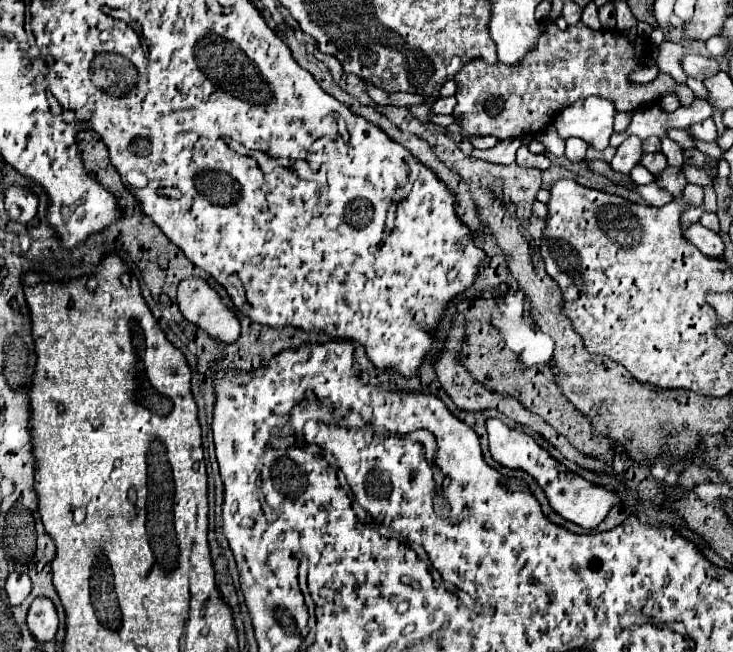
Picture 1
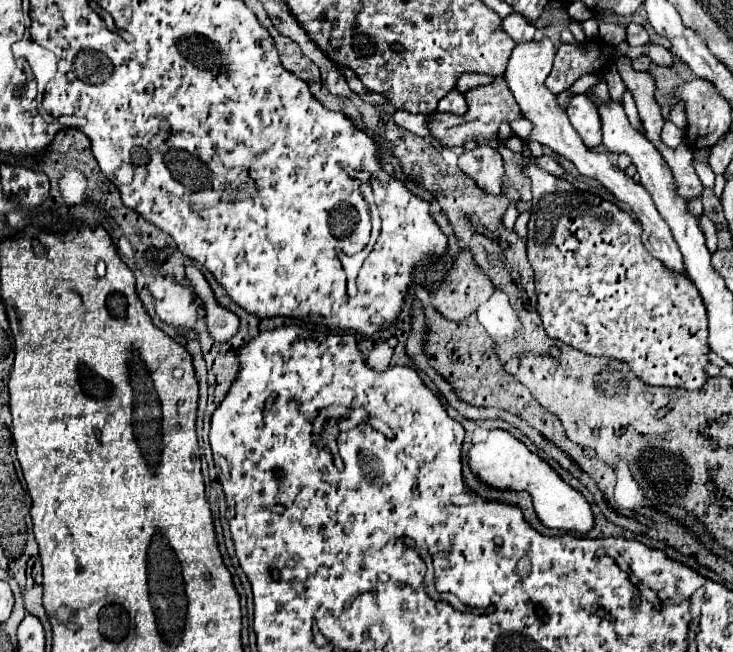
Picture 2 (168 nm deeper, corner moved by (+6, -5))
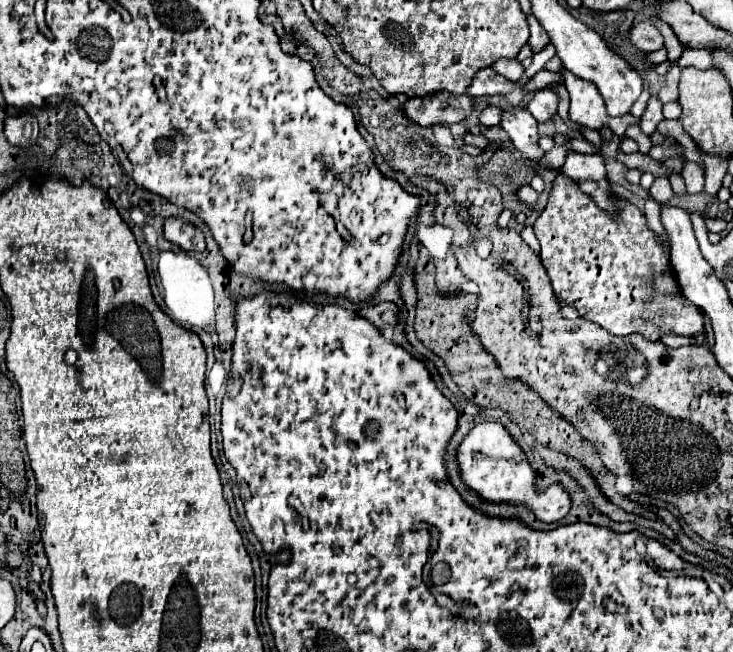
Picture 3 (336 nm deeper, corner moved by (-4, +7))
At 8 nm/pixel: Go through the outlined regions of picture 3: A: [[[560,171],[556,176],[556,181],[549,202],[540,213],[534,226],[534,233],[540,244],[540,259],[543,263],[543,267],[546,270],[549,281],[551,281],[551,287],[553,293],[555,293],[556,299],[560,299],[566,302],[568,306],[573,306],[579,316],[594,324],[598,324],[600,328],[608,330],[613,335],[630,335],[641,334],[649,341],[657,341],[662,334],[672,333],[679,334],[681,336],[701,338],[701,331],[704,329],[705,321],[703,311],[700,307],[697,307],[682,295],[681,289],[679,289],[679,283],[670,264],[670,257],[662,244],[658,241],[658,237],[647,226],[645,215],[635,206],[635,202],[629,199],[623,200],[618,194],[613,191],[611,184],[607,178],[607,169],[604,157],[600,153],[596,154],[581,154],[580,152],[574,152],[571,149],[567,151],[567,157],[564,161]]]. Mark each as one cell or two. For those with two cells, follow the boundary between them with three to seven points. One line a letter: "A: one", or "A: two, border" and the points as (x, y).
A: two, border (560, 170), (614, 218), (619, 217), (625, 201)

